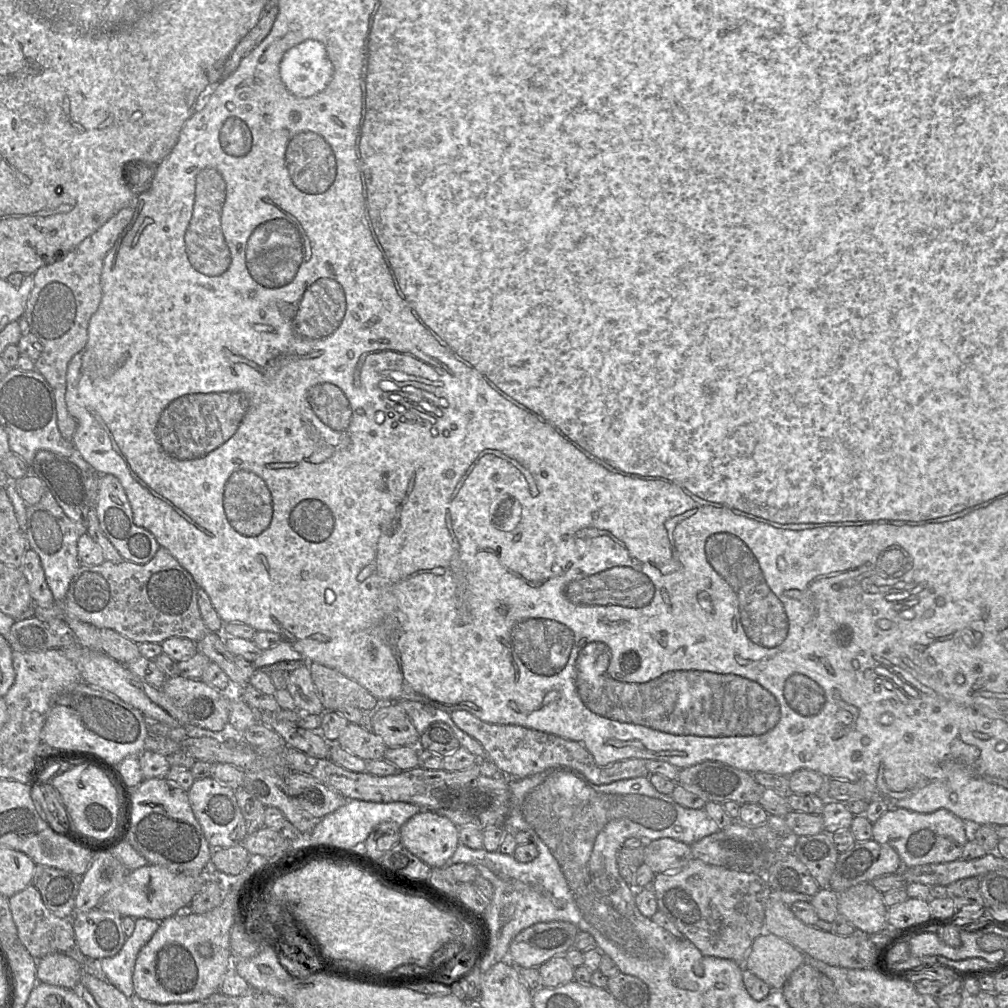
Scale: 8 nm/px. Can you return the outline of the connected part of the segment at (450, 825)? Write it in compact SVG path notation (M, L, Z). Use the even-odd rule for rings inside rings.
M421 810L400 826L400 843L431 868L442 868L460 843L459 827L445 816Z

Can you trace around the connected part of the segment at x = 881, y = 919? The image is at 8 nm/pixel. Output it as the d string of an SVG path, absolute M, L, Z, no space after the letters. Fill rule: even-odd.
M860 883L838 893L838 913L853 924L857 932L871 935L887 926L887 907L883 893L871 883Z

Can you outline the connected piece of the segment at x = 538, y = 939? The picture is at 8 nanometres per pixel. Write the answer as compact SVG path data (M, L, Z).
M570 922L534 924L517 934L510 943L508 960L517 968L539 968L543 963L573 948L579 929Z

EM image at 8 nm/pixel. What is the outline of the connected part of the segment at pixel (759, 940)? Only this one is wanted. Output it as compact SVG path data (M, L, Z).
M769 933L757 937L743 967L772 990L781 990L790 975L805 963L805 955L789 942Z

